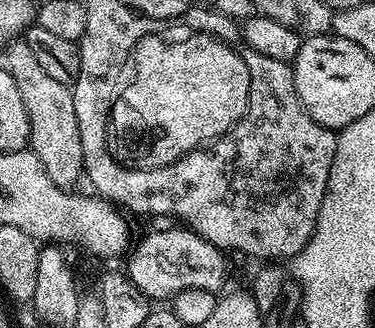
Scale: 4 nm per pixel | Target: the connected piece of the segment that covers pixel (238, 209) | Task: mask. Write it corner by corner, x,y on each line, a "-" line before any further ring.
247,44
241,47
240,53
244,64
250,62
248,66
274,66
274,70
254,70
254,74
262,74
262,78
254,78
254,94
250,97
250,107
242,117
244,126
240,132
236,132
232,146
224,146
222,137
217,138
212,156
208,154
204,158
193,158
188,154
166,166
166,174
172,174
170,196
180,212
177,221
218,250
235,250
250,258
266,258
262,260
293,260
308,244
318,224
320,204
328,188
338,134
312,120
310,114
302,116
305,108
298,110
301,100
296,92
293,69
282,70
282,64
278,66
280,60
269,59

